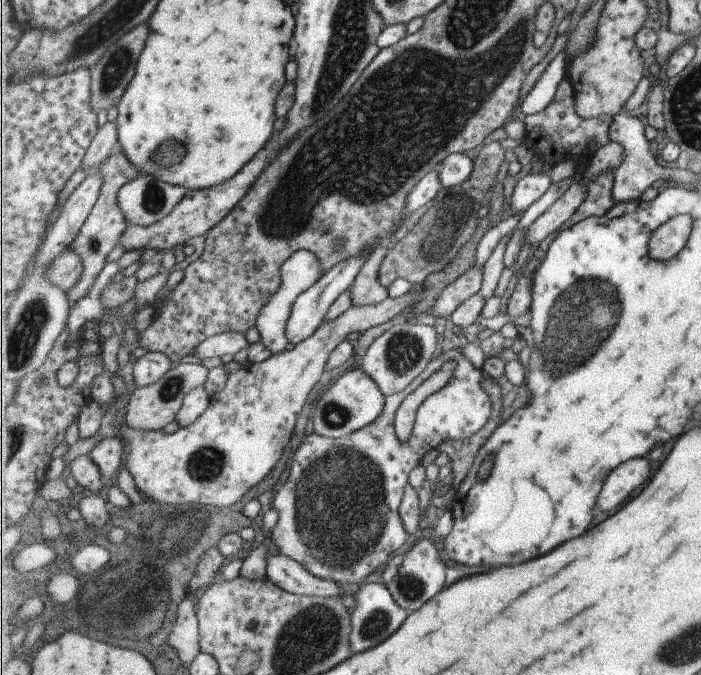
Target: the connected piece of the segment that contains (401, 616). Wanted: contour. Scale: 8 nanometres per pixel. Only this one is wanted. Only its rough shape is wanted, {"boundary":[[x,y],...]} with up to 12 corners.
{"boundary":[[363,584],[351,635],[355,654],[385,642],[409,614],[388,586]]}

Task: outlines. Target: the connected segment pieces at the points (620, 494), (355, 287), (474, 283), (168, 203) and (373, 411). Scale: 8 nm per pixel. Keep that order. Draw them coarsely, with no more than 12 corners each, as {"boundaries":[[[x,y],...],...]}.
{"boundaries":[[[647,458],[625,462],[607,478],[599,508],[611,512],[647,484]],[[382,243],[350,287],[351,305],[375,306],[390,297],[379,282],[391,248]],[[473,266],[443,290],[433,316],[449,318],[481,292],[483,268]],[[142,174],[118,195],[129,224],[164,220],[188,190]],[[366,370],[347,372],[313,407],[331,440],[373,425],[386,395]]]}

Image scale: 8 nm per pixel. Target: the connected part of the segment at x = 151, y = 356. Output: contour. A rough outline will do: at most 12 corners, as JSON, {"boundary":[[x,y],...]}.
{"boundary":[[150,351],[134,361],[134,383],[153,385],[171,371],[167,354]]}

